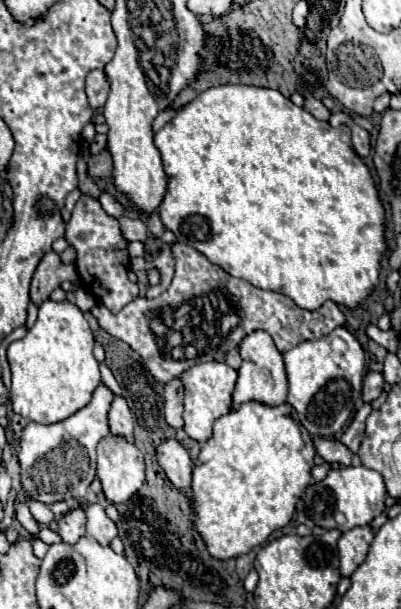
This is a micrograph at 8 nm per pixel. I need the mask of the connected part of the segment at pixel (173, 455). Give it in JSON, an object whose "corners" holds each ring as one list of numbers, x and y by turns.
{"corners":[[165,440,157,448,157,460,163,466,167,478,173,482,173,486,191,500,193,498,193,490,191,490,193,460,187,454,187,450,177,440]]}

